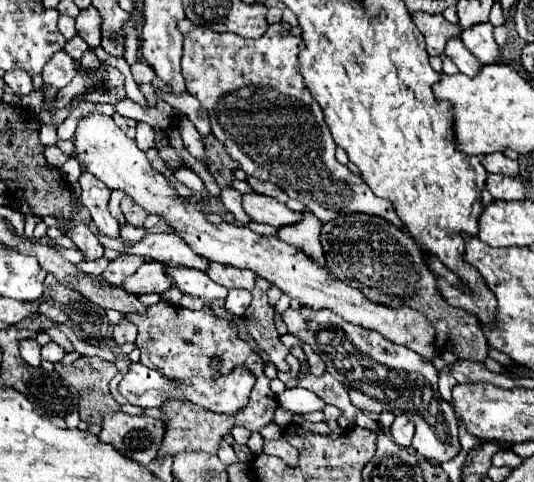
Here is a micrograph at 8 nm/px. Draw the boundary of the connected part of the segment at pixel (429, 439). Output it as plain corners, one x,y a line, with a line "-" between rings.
289,308
283,314
283,322
287,324
289,334
309,344
321,356
327,372
345,384
345,390
357,408
369,412
389,410
395,416
405,414
411,418
419,430
413,448
421,458
437,460
443,464
461,452
457,418
449,402
445,402
437,390
437,370
433,364
423,362
411,348
393,344
375,330
343,322
343,318
335,318
335,314
329,310

